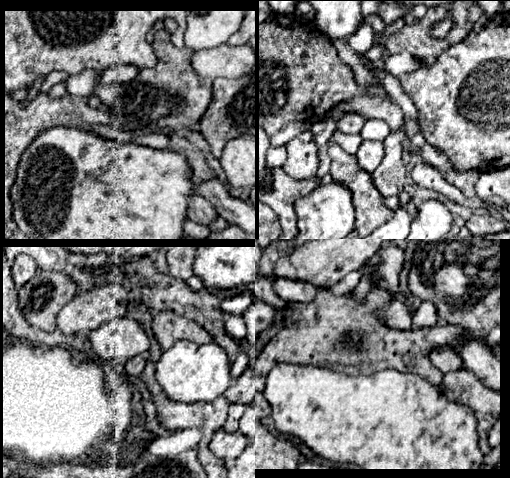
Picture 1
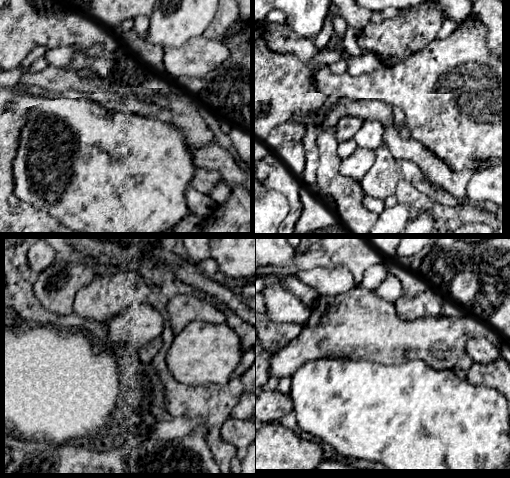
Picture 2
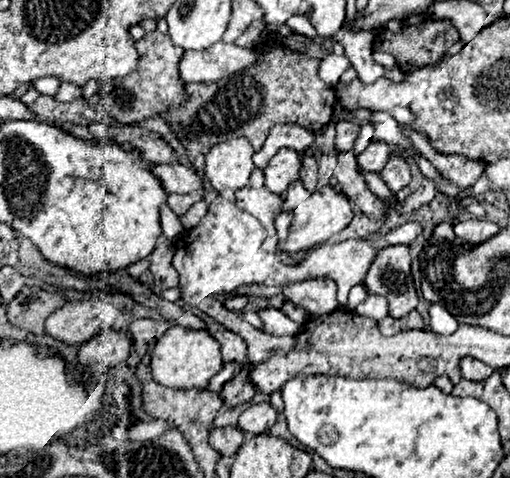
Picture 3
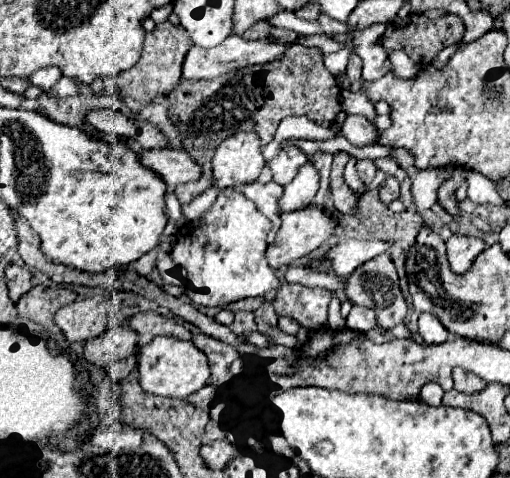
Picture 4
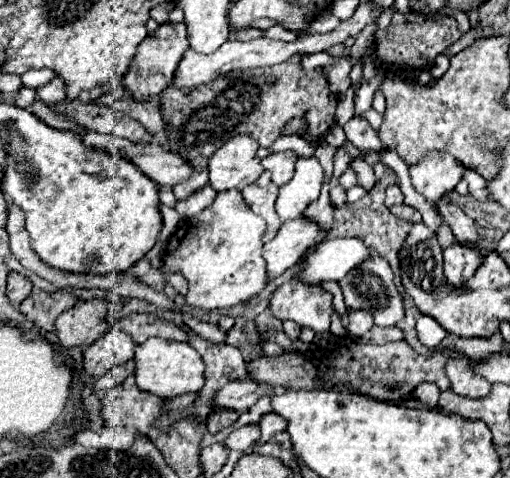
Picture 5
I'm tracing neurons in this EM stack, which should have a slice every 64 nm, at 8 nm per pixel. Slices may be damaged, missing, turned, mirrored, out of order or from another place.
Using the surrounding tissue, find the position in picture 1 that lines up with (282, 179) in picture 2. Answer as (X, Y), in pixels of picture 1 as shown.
(275, 199)

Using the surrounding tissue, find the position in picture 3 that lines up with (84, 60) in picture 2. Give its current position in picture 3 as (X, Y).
(83, 89)

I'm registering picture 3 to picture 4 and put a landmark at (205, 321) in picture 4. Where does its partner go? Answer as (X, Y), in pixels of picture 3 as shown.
(213, 312)

